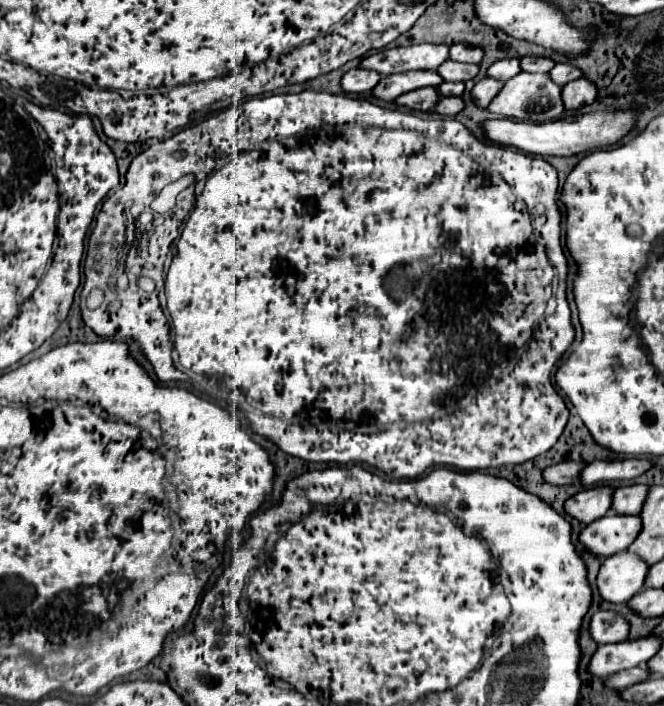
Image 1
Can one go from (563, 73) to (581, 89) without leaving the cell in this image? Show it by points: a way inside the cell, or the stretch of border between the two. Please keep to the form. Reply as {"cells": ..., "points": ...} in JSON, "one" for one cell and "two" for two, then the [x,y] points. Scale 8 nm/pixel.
{"cells":"two","points":[[562,87],[565,86],[565,84],[572,82],[573,80],[578,80],[579,78],[584,77]]}

